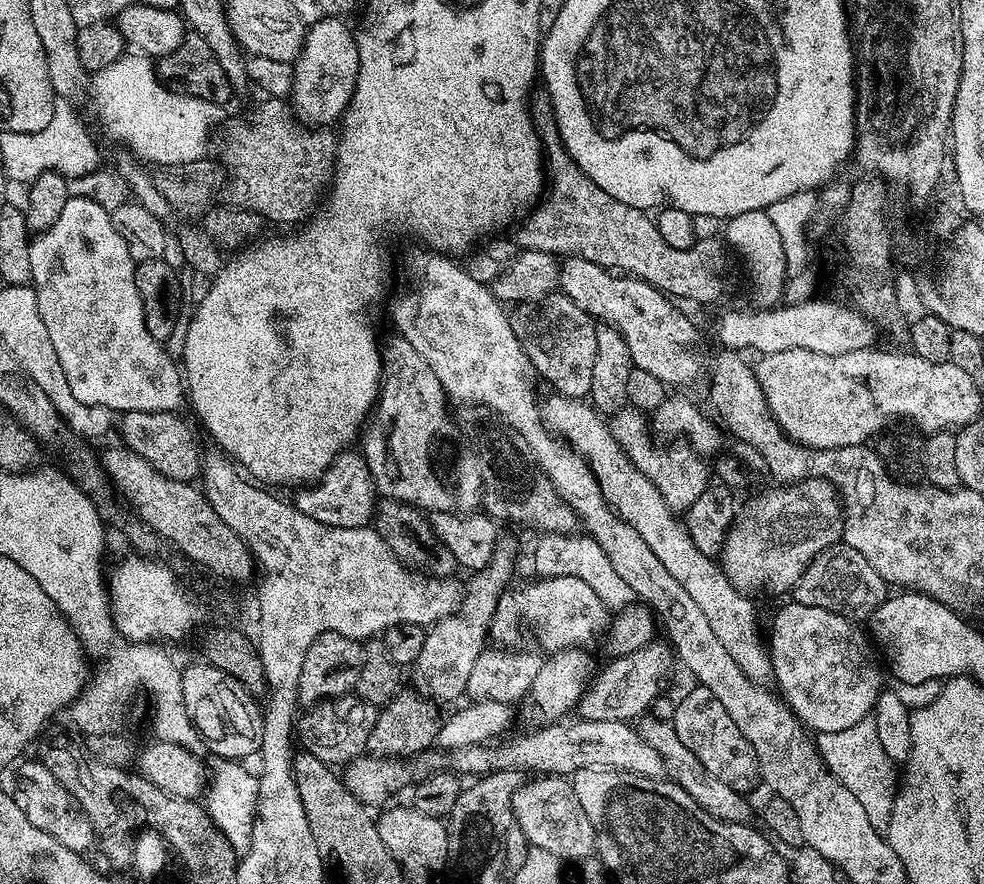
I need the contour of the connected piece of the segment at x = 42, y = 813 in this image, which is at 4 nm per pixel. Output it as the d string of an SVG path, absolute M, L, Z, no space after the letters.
M27 760L19 765L20 777L17 778L14 789L18 810L22 810L26 818L30 818L30 826L46 830L50 838L58 838L58 842L62 842L62 846L70 846L70 850L88 854L88 851L95 849L98 844L96 829L93 828L90 818L83 808L74 806L72 794L66 790L66 786L58 782L58 778L54 778L54 774L50 774L50 770L46 770L43 760Z

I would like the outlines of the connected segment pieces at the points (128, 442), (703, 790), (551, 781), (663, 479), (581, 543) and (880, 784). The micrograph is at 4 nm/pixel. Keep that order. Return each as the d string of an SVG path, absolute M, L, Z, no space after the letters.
M174 412L123 413L118 420L123 447L134 450L138 458L146 458L146 462L150 462L154 470L166 474L166 478L174 478L178 482L195 481L202 472L200 440L182 417Z
M645 715L639 721L641 723L638 724L640 737L646 742L650 742L650 746L654 746L654 750L658 750L667 773L676 785L682 790L686 790L686 794L690 794L690 798L694 798L694 802L698 802L698 806L702 806L711 816L735 824L745 823L749 819L748 804L744 801L747 800L745 793L730 790L730 786L726 786L726 782L718 782L718 778L714 778L714 774L707 772L702 766L702 762L698 762L698 758L694 758L694 754L690 750L686 750L686 746L678 738L676 731L672 729L671 723L667 719L659 720L658 717L652 715Z
M540 774L529 782L521 783L520 789L512 796L512 813L528 839L531 847L550 850L562 862L576 860L583 862L597 851L596 831L574 794L571 779L551 774Z
M620 409L611 415L608 425L611 434L613 434L615 440L619 442L619 446L622 447L624 453L630 458L632 464L640 473L650 478L652 484L658 489L659 493L662 494L662 498L666 499L666 504L670 506L672 512L677 514L685 513L710 486L712 470L709 463L703 457L697 456L686 444L672 446L666 449L658 448L652 440L654 436L649 421L639 409Z
M550 532L539 537L536 549L532 552L532 560L541 577L546 576L573 576L582 578L598 598L608 605L609 609L619 610L633 603L634 597L630 586L622 580L618 570L610 566L610 558L606 552L594 542L594 538L587 534L569 534L566 532Z
M871 718L854 722L854 726L846 726L846 730L821 732L815 737L814 743L824 765L866 809L870 826L874 826L874 830L887 833L898 787L898 768L888 757L886 750L882 750L882 745L878 742L878 730L874 730Z

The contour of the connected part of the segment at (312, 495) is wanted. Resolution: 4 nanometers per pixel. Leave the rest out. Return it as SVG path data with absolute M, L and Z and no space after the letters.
M345 450L333 460L332 465L320 475L319 480L315 481L311 486L304 486L299 489L300 492L294 497L296 508L302 514L306 514L310 518L314 518L318 522L322 522L326 526L342 526L343 528L363 528L373 519L376 505L378 503L378 495L376 496L376 488L374 477L368 471L368 462L363 455L360 456L353 450Z

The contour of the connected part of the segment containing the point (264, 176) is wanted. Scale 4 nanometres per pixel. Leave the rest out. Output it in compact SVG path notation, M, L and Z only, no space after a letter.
M283 99L262 100L260 112L254 113L252 120L232 120L224 132L222 167L226 179L222 185L222 196L228 199L225 201L231 207L259 212L265 221L299 225L313 215L312 207L316 203L317 207L325 195L326 185L331 181L336 166L338 136L327 127L309 126L301 122Z

